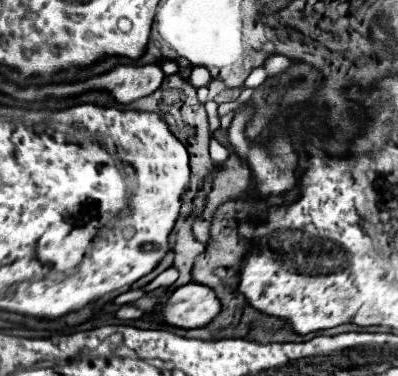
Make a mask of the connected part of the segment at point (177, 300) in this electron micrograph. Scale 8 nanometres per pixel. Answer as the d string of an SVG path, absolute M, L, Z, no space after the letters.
M189 282L177 288L163 308L163 318L179 328L203 328L221 312L219 298L209 286Z

